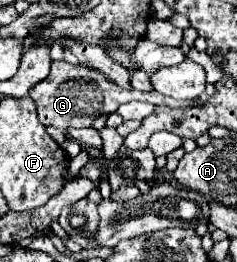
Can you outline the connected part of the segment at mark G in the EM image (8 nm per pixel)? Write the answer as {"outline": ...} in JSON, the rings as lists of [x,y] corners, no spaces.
{"outline":[[[54,60],[50,74],[42,84],[36,84],[30,90],[30,98],[38,106],[38,120],[44,126],[56,126],[60,130],[66,130],[70,126],[74,128],[86,128],[92,126],[92,122],[100,116],[106,116],[110,112],[116,112],[116,108],[124,102],[132,100],[148,102],[154,105],[164,105],[173,109],[184,109],[194,106],[194,100],[183,101],[164,96],[159,92],[140,92],[138,90],[124,90],[118,84],[110,82],[104,74],[98,74],[98,70],[82,66],[82,64],[68,64],[64,60]]]}

